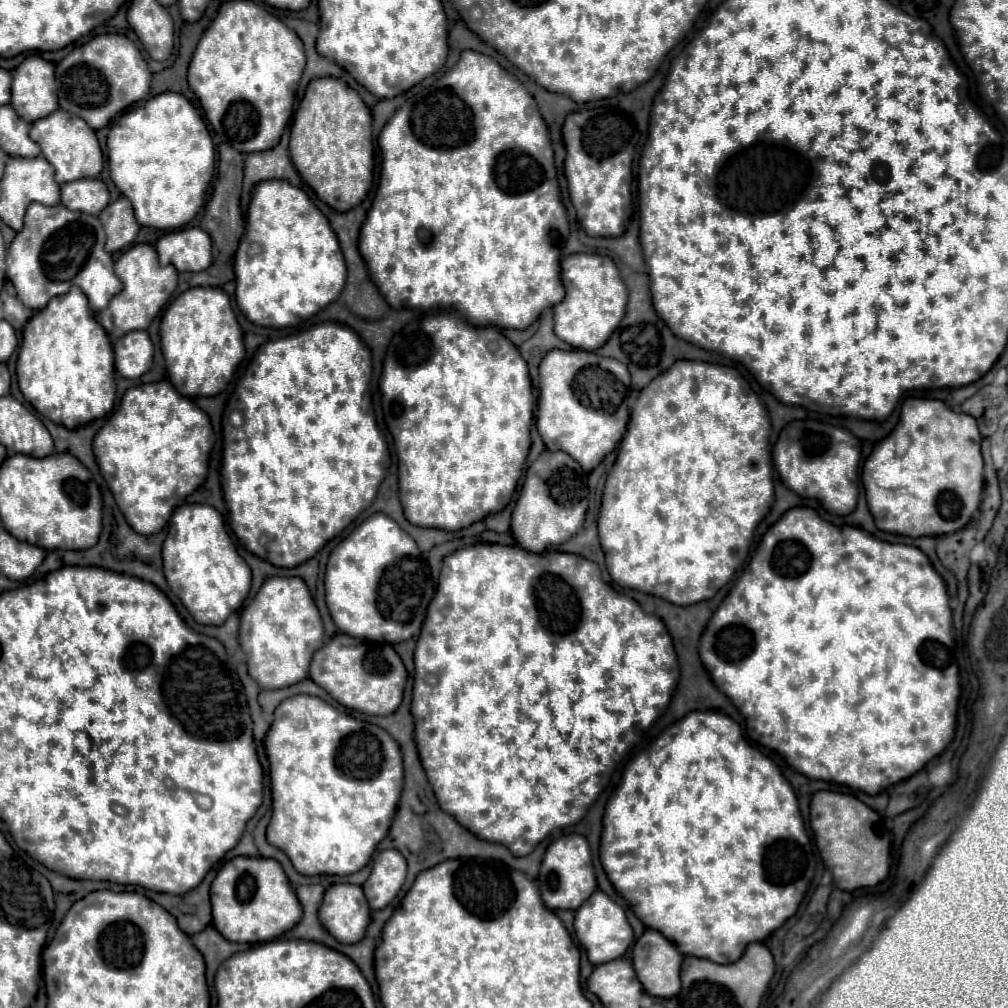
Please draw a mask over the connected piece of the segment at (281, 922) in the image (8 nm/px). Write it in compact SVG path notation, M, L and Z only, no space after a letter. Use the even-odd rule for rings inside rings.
M234 857L222 865L210 883L210 903L212 925L222 937L236 943L272 941L292 929L302 915L302 907L282 865L276 859L264 857Z

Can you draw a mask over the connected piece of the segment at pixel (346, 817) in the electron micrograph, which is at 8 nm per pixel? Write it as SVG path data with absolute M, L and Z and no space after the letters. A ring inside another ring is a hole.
M294 695L276 707L264 745L272 779L268 843L282 849L302 875L350 875L366 867L376 845L388 833L400 799L404 769L398 743L378 725L356 721L320 697Z

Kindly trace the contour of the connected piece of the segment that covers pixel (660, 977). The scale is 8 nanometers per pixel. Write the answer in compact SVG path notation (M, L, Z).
M646 929L632 947L634 971L652 997L668 999L680 991L680 963L682 955L674 943L654 929Z

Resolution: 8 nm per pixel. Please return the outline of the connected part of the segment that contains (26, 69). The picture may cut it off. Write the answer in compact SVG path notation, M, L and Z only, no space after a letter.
M38 55L26 57L12 71L12 101L14 111L28 123L42 119L58 109L54 65Z

